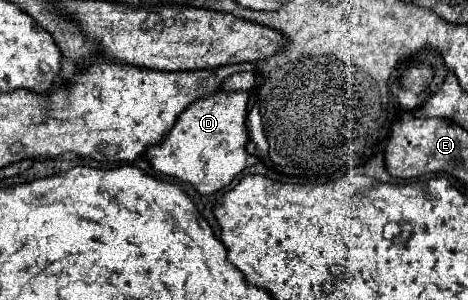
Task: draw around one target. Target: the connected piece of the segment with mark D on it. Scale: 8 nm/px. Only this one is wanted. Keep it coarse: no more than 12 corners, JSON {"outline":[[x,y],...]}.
{"outline":[[217,91],[147,151],[201,195],[257,163],[247,91]]}

